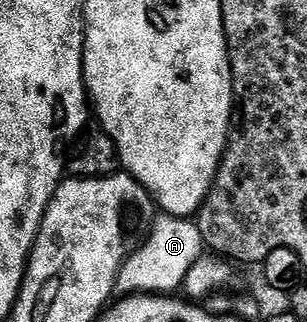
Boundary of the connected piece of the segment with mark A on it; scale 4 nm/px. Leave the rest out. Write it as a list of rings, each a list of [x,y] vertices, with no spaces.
[[[160,215],[154,219],[145,241],[125,259],[116,278],[114,293],[121,298],[131,294],[165,296],[176,293],[184,285],[187,272],[202,256],[201,233],[194,221]]]

